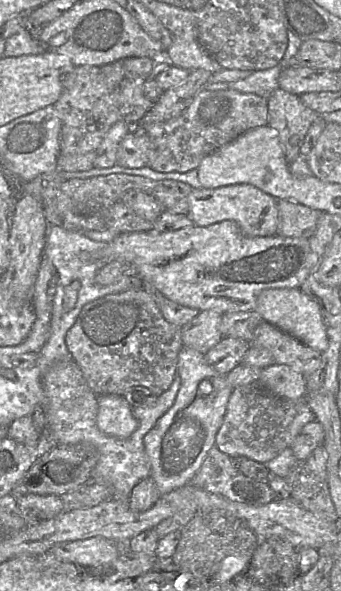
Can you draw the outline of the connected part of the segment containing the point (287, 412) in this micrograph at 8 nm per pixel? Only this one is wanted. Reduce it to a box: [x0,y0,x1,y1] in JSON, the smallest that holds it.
[215,383,315,464]

